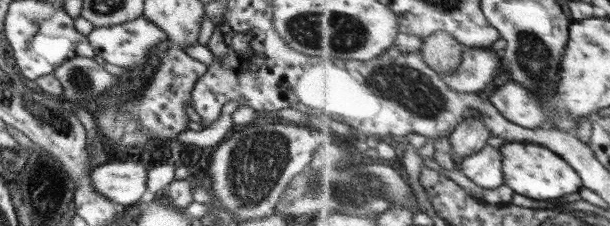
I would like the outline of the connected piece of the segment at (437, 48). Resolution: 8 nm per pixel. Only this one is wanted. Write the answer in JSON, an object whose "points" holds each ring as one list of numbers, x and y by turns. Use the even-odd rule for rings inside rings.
{"points":[[438,32,424,39,421,53,435,71,453,75,461,66,468,48,448,32]]}

